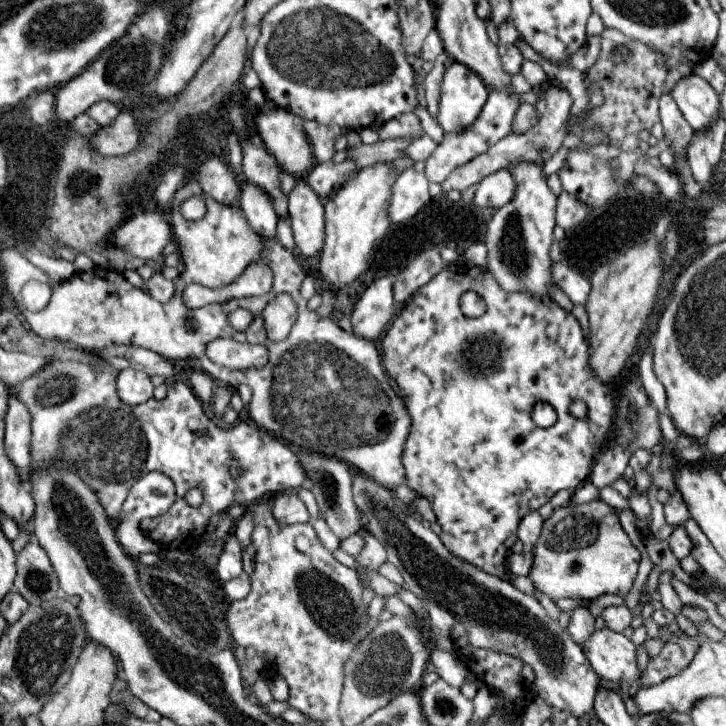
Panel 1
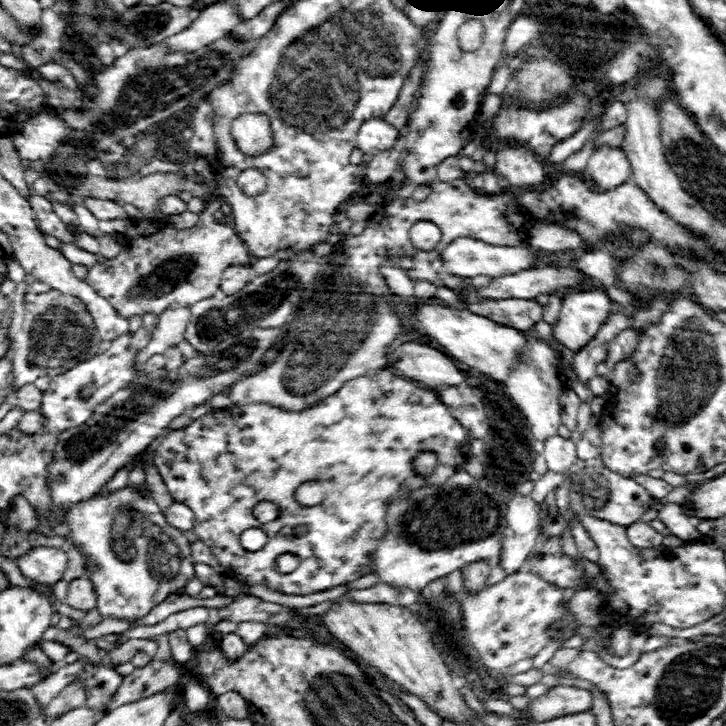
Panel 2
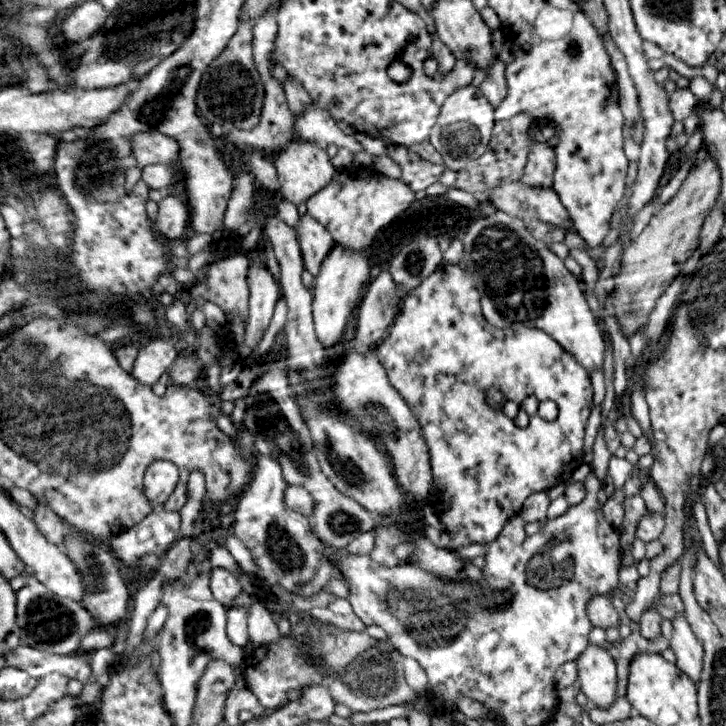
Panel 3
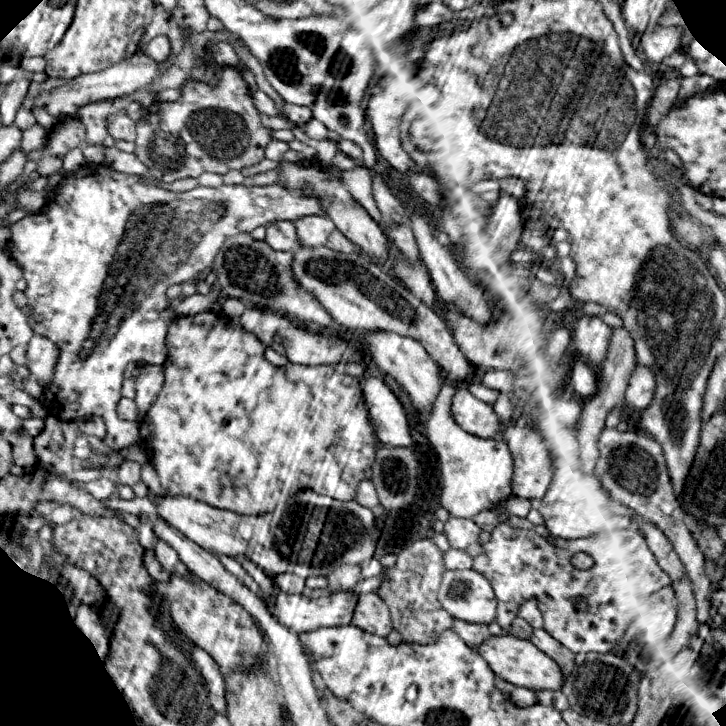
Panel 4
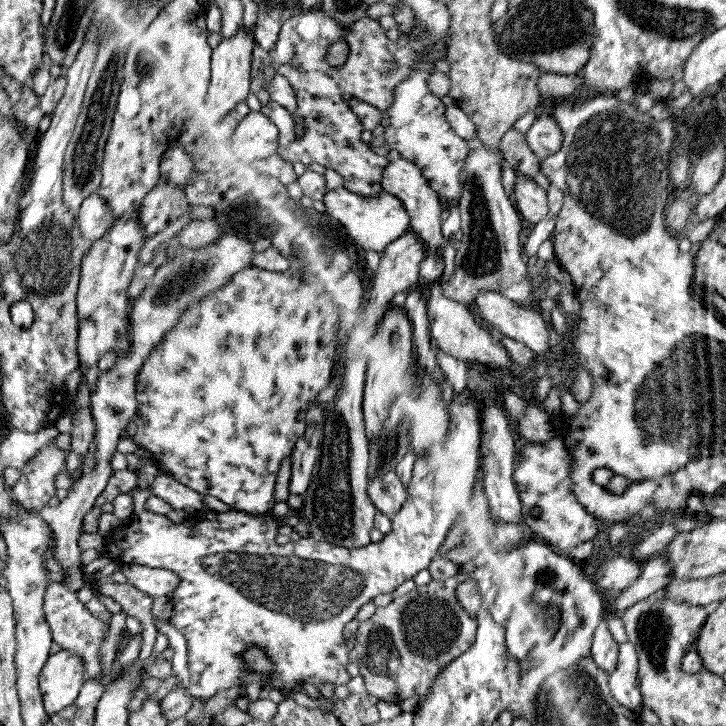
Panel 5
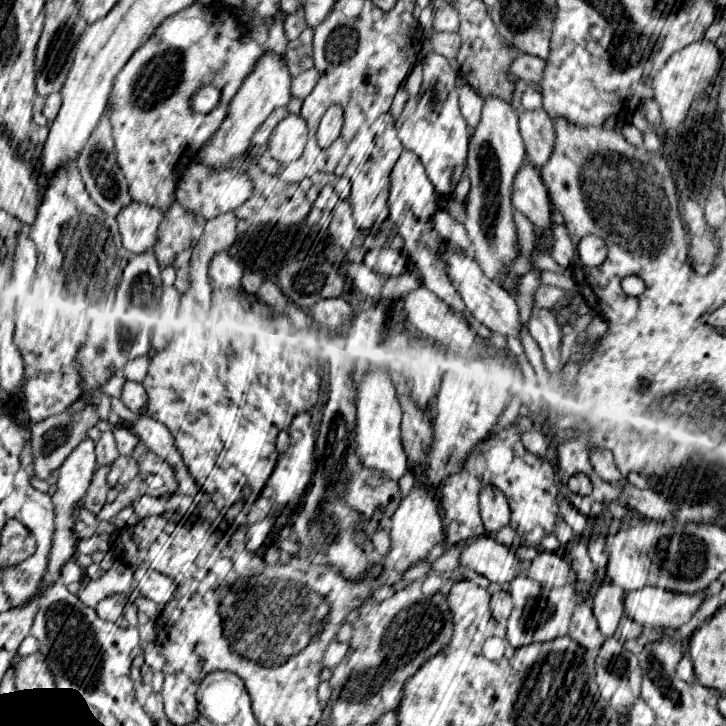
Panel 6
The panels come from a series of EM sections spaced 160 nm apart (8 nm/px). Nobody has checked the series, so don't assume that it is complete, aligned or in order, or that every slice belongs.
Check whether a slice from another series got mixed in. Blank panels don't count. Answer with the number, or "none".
none

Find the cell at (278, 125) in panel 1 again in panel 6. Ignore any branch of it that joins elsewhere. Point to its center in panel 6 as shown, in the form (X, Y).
(412, 201)

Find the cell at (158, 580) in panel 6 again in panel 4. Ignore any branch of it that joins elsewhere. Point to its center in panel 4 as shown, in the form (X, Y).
(43, 355)

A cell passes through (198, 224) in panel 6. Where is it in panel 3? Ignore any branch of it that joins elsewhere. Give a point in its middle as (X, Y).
(539, 163)

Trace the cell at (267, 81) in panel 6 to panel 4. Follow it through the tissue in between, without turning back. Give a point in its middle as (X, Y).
(521, 662)

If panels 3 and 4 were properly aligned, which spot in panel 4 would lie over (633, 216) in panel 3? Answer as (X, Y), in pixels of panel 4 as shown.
(294, 673)

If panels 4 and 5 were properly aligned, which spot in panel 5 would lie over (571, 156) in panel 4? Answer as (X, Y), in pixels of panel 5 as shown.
(652, 350)

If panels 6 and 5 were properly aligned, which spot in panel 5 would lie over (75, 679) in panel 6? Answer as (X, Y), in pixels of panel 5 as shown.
(92, 677)

